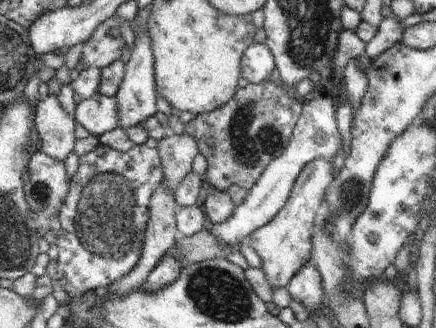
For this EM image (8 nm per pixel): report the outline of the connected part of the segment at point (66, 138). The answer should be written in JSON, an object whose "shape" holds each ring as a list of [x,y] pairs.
{"shape":[[[47,94],[38,100],[34,108],[34,124],[41,140],[38,150],[60,161],[73,152],[77,122],[74,115],[69,115],[59,105],[57,96]]]}

